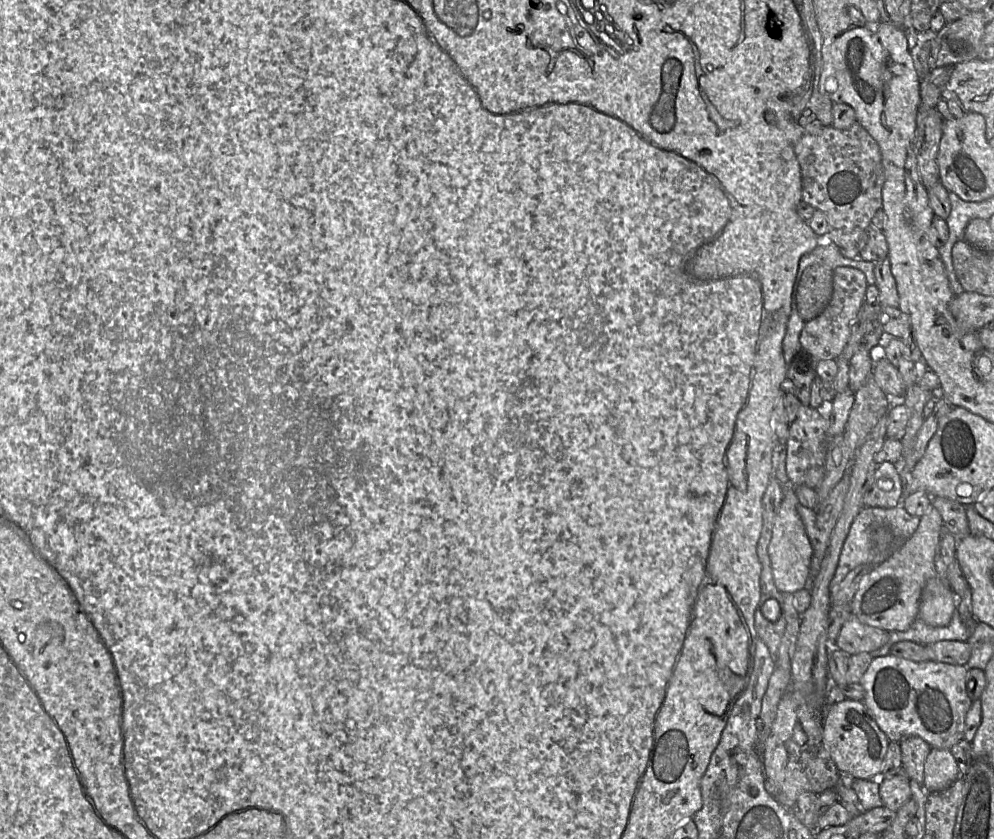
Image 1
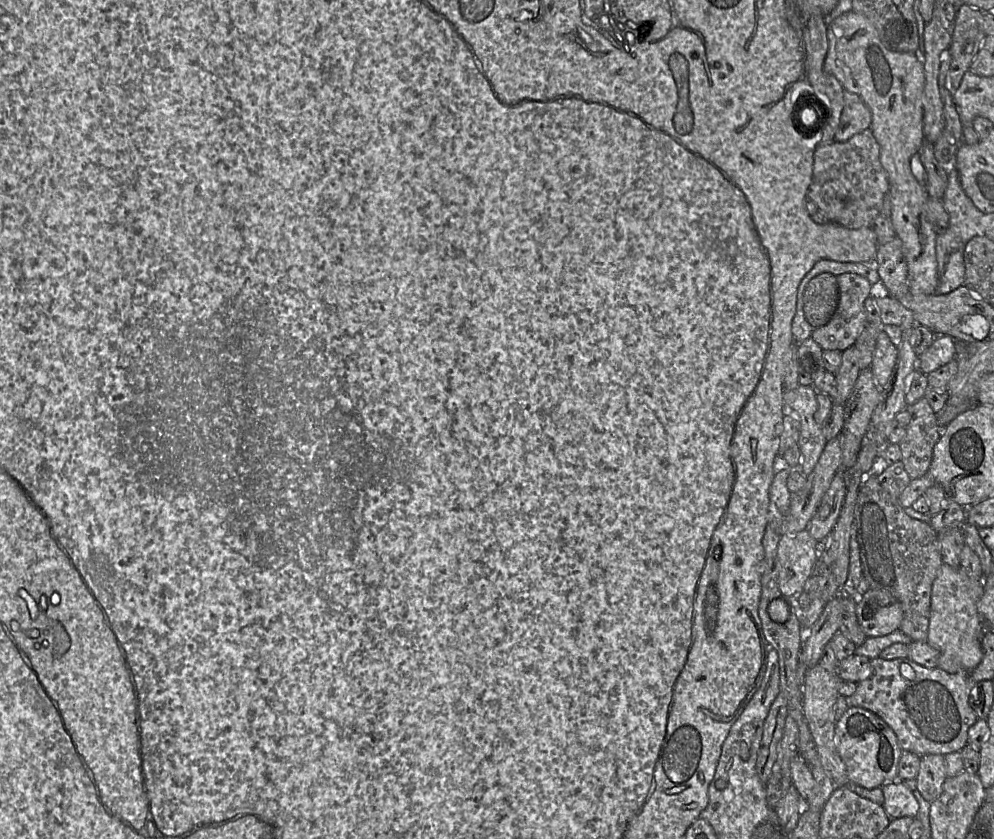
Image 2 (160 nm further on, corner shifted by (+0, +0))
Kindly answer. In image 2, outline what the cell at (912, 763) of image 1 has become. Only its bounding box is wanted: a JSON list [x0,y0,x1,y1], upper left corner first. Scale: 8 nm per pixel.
[916,754,947,802]

